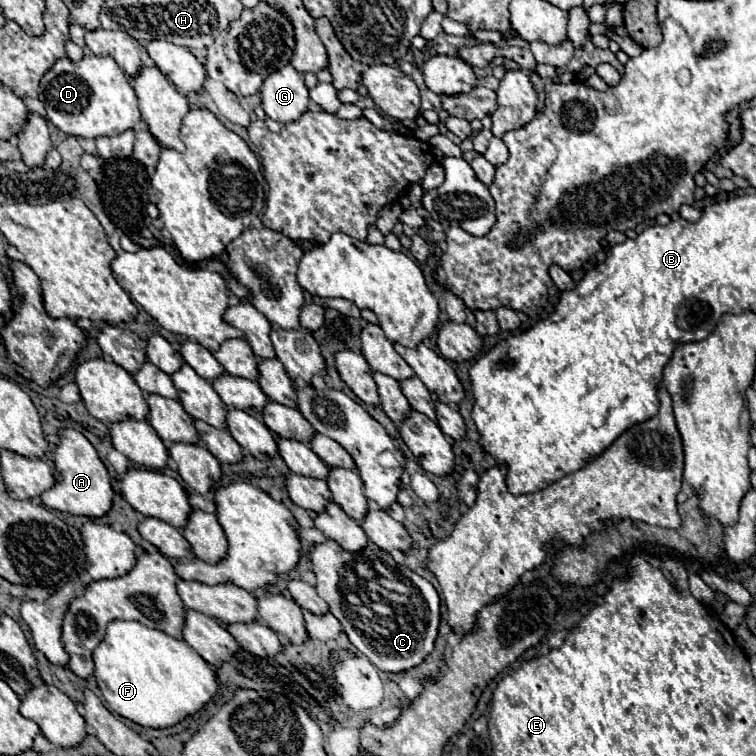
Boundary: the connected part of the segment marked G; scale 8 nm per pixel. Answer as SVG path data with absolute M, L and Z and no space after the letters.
M286 64L284 68L272 72L264 80L260 94L266 116L278 122L298 120L310 104L308 88L292 64Z

